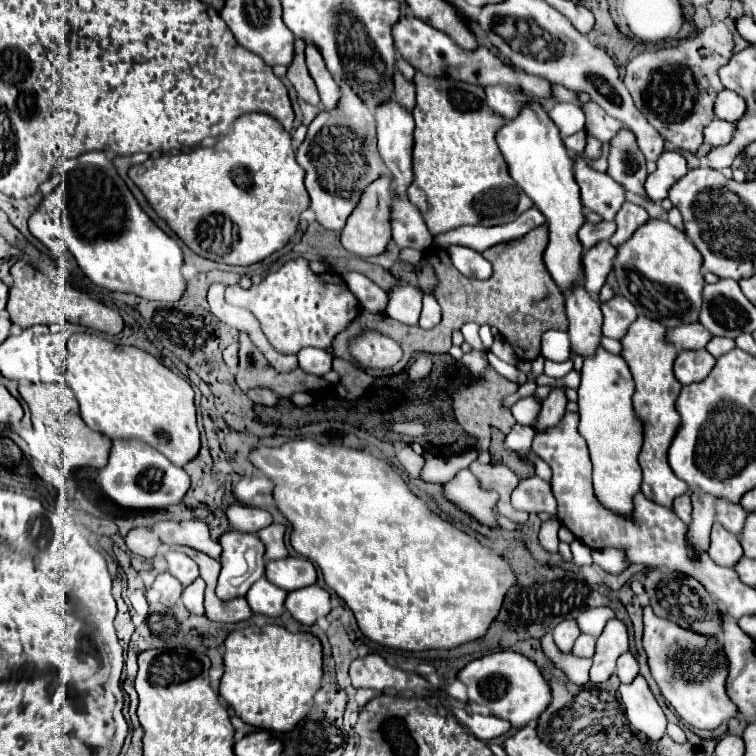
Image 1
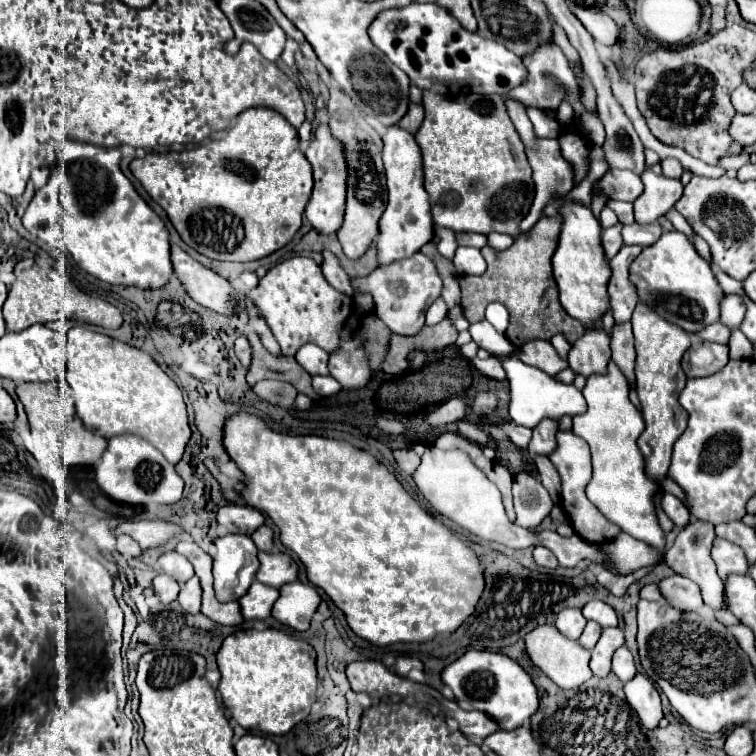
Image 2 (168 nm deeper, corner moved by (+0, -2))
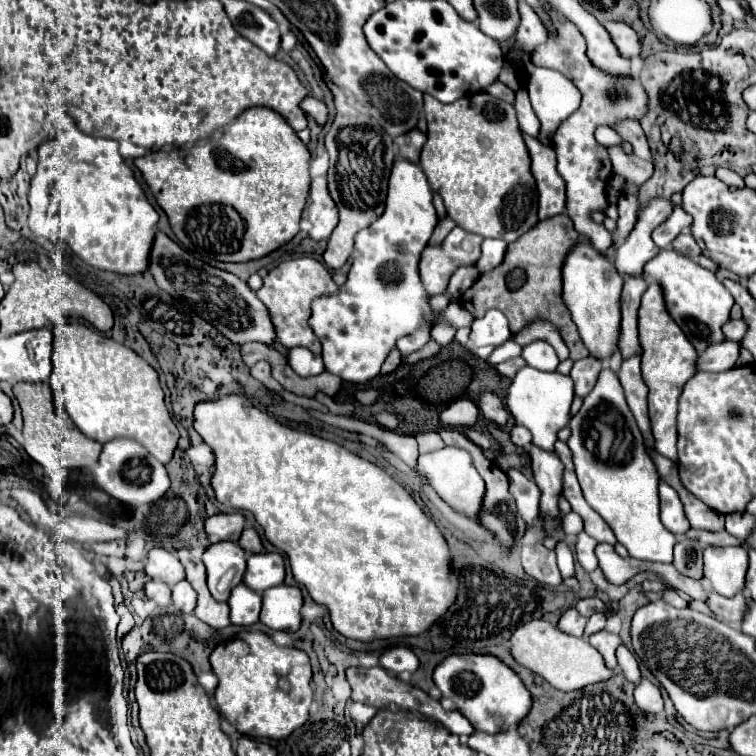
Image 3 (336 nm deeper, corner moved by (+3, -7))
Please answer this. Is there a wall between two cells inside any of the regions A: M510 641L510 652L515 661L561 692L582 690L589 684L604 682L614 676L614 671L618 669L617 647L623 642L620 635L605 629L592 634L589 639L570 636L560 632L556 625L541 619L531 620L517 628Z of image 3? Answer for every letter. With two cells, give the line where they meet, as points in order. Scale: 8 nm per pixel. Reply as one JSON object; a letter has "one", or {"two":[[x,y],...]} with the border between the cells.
{"A":{"two":[[588,639],[587,641],[603,658],[603,662],[614,670]]}}

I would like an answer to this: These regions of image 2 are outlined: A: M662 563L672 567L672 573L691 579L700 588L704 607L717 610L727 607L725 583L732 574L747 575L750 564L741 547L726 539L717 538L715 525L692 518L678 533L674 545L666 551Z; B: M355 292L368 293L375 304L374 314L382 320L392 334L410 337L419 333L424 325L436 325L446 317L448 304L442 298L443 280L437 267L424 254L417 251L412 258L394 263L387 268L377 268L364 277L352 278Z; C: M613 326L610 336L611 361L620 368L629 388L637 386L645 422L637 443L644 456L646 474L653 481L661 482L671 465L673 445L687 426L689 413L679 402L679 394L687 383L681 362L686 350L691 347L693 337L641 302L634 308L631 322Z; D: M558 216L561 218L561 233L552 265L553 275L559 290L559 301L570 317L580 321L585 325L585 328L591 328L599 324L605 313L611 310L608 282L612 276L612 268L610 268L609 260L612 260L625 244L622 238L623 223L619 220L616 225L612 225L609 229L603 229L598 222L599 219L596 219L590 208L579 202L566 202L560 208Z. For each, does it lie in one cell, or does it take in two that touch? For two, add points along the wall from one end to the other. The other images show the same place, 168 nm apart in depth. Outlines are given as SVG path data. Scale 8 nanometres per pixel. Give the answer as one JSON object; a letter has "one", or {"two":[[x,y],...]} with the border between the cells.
{"A":{"two":[[716,538],[712,542],[709,554],[716,567],[717,575],[724,584]]},"B":{"two":[[440,296],[426,308],[424,313],[425,323]]},"C":{"two":[[631,322],[635,351],[635,384]]},"D":{"two":[[603,229],[600,232],[600,242],[605,256],[609,259]]}}

